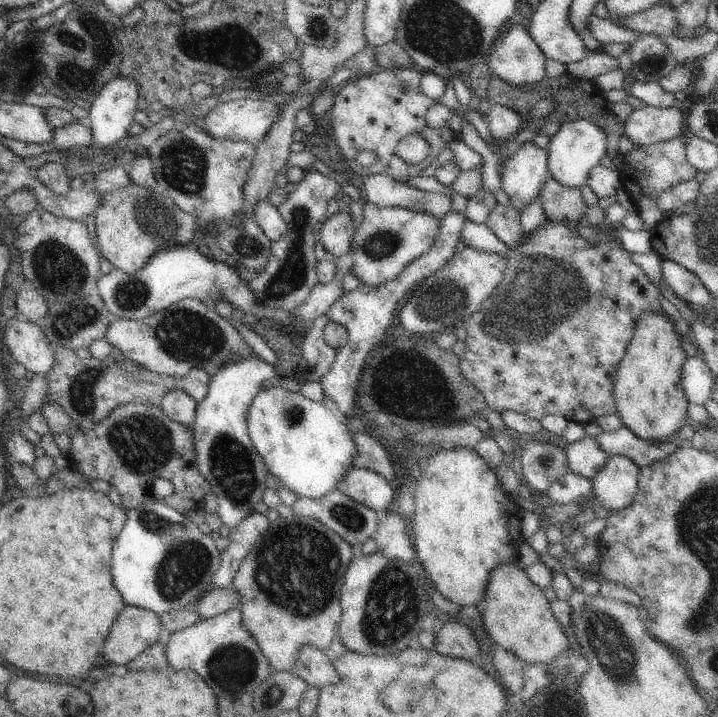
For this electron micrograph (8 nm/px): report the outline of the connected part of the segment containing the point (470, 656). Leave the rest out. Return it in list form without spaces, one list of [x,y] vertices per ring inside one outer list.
[[[454,620],[444,625],[444,628],[437,634],[436,650],[441,655],[476,661],[478,656],[478,642],[472,634],[472,628],[468,628],[466,624]]]

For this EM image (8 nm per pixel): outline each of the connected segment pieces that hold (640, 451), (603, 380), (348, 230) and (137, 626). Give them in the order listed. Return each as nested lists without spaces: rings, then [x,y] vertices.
[[[626,426],[617,431],[606,431],[595,439],[612,457],[616,455],[630,457],[639,467],[651,465],[672,456],[685,445],[684,442],[678,442],[674,437],[659,443],[646,440]]]
[[[549,222],[547,226],[533,232],[528,240],[522,244],[509,247],[505,256],[508,264],[502,282],[495,288],[495,291],[481,304],[481,307],[466,322],[467,349],[461,359],[460,370],[468,380],[471,380],[476,388],[483,394],[486,406],[502,412],[513,410],[520,414],[525,414],[530,418],[541,421],[544,416],[557,414],[567,418],[569,422],[579,423],[582,426],[596,421],[600,416],[608,416],[617,412],[617,402],[613,393],[615,378],[619,371],[619,364],[624,358],[627,346],[634,336],[635,326],[642,313],[646,311],[660,311],[662,308],[658,299],[660,293],[657,288],[650,283],[648,277],[630,259],[630,252],[617,242],[602,242],[597,245],[590,244],[589,241],[575,232],[574,228],[565,223]]]
[[[343,206],[332,217],[320,223],[320,242],[333,256],[344,256],[350,253],[353,247],[353,236],[358,227],[354,224],[350,208]]]
[[[125,605],[110,628],[104,656],[112,664],[127,665],[165,633],[161,617],[151,610]]]

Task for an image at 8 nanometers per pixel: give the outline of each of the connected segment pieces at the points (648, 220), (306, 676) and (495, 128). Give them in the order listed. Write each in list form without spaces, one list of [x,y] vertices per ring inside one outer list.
[[[680,135],[676,138],[650,143],[649,145],[634,144],[629,154],[622,158],[618,169],[622,178],[622,188],[628,193],[635,210],[643,220],[643,228],[653,231],[659,220],[666,214],[660,212],[657,206],[659,195],[678,183],[694,179],[698,174],[686,158],[688,136]]]
[[[304,645],[294,661],[292,672],[302,677],[309,686],[319,687],[336,684],[340,674],[326,653],[312,645]]]
[[[493,105],[485,118],[491,135],[500,143],[512,140],[522,130],[523,116],[506,105]]]

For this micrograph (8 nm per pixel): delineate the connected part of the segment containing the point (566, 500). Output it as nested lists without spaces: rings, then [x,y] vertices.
[[[570,470],[547,490],[547,494],[560,505],[570,505],[583,497],[592,496],[593,479]]]

